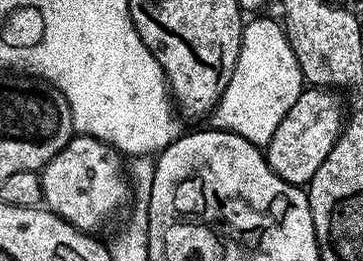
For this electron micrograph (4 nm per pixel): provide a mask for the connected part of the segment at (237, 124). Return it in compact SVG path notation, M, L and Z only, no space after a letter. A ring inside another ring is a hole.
M252 17L244 23L244 36L240 38L240 52L230 85L212 112L211 122L221 131L238 133L249 144L267 145L274 137L274 129L282 125L282 117L298 101L301 91L305 90L306 80L294 57L294 49L288 34L279 22L272 19Z

